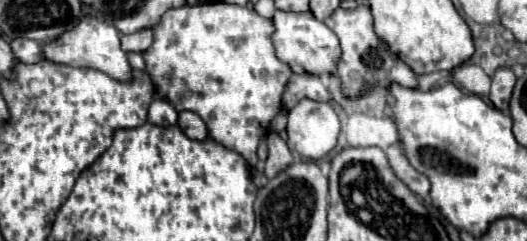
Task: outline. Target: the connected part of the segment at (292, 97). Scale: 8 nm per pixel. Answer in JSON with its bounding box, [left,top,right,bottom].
[283,72,331,110]

